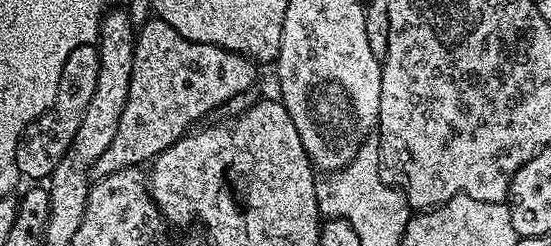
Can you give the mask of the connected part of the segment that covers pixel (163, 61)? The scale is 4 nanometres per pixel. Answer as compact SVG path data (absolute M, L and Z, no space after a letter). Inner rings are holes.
M160 19L146 21L135 34L137 46L127 107L123 107L119 131L115 131L111 147L107 147L93 164L94 178L144 166L144 161L145 164L152 162L163 150L186 136L200 117L227 104L232 97L247 92L257 77L254 62L248 57L229 49L183 39L175 27Z

